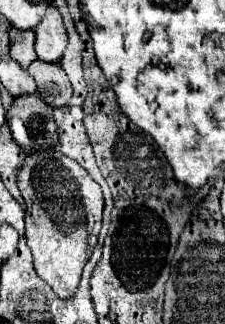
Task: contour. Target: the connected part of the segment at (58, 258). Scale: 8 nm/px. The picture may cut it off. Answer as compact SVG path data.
M56 149L36 151L28 155L18 173L18 187L22 191L22 197L28 209L26 211L26 241L34 255L34 269L60 299L70 299L80 285L84 263L90 259L98 241L98 231L102 227L102 207L104 207L102 189L96 181L92 181L92 177L80 165L76 165L76 161L64 157Z

